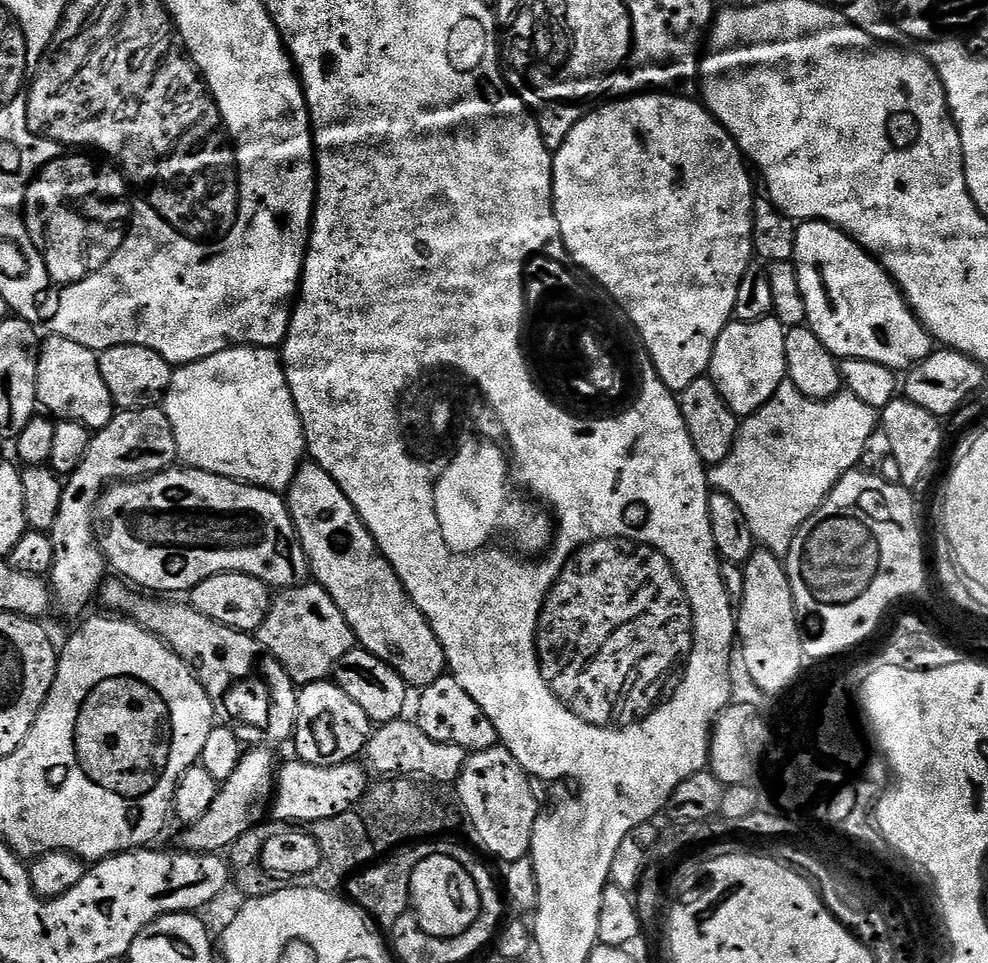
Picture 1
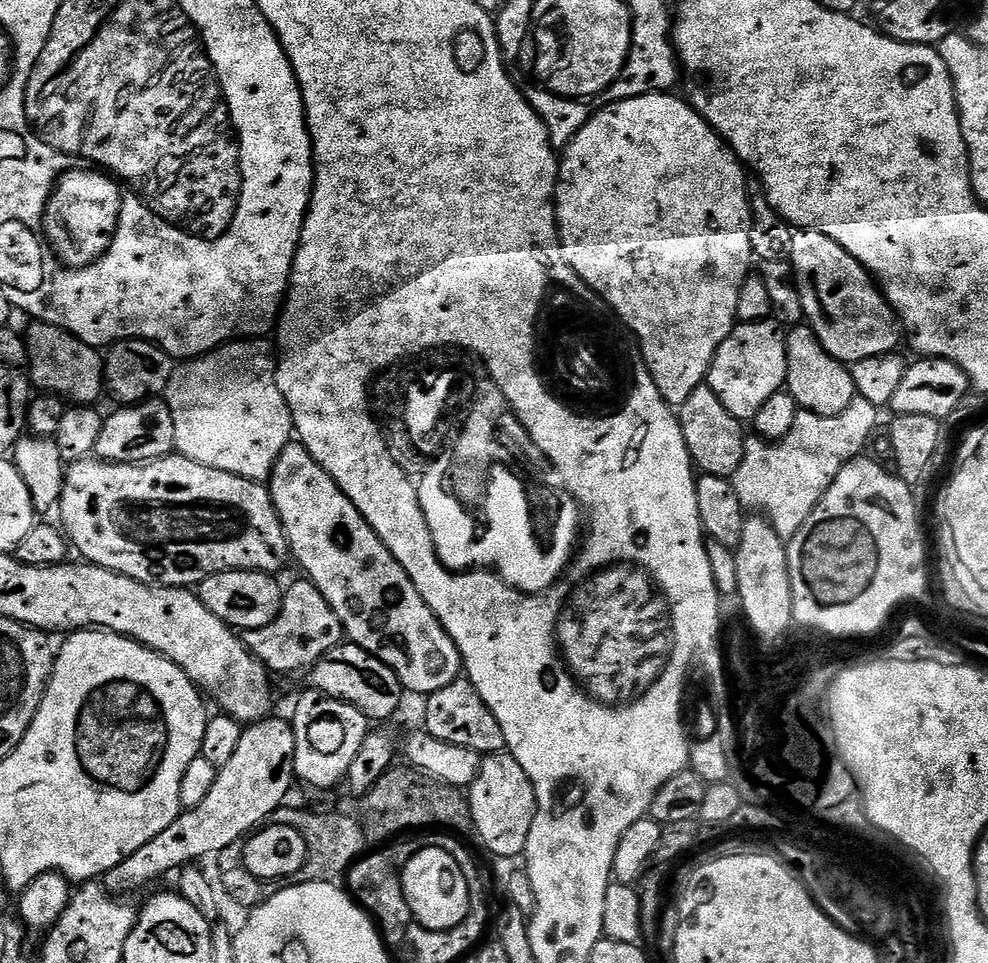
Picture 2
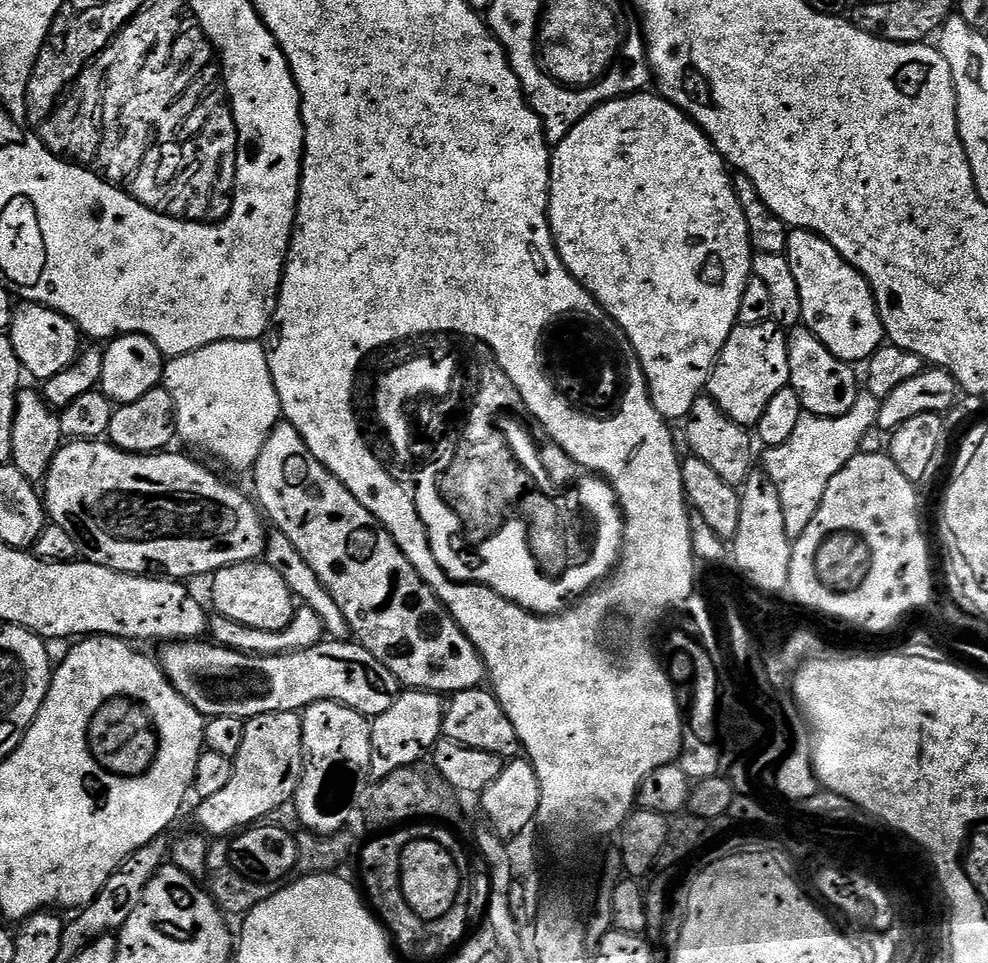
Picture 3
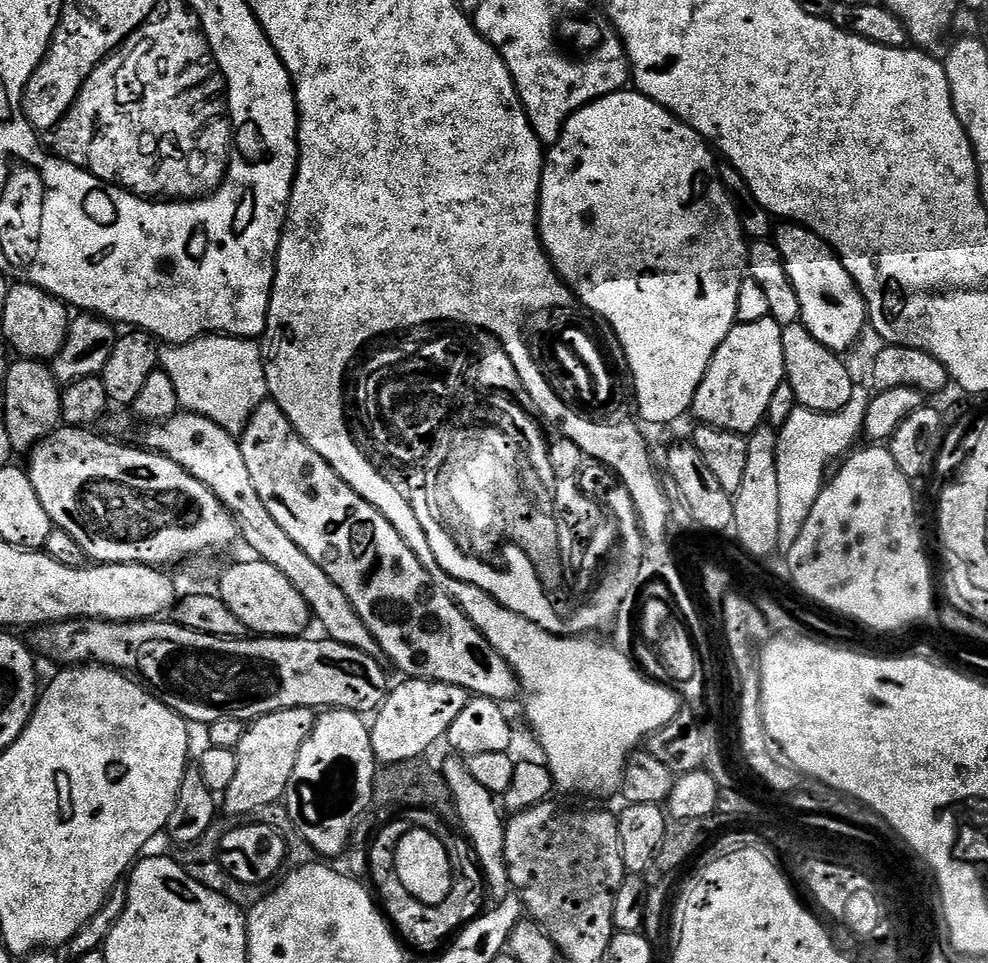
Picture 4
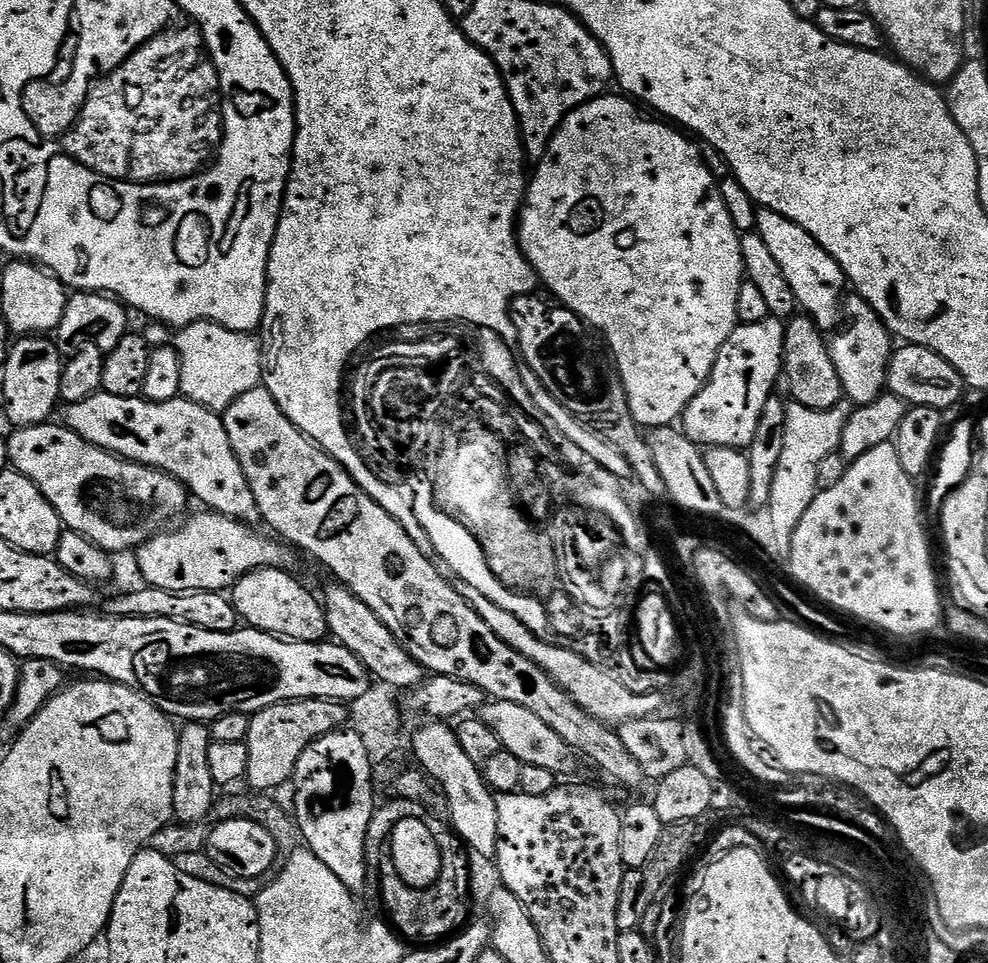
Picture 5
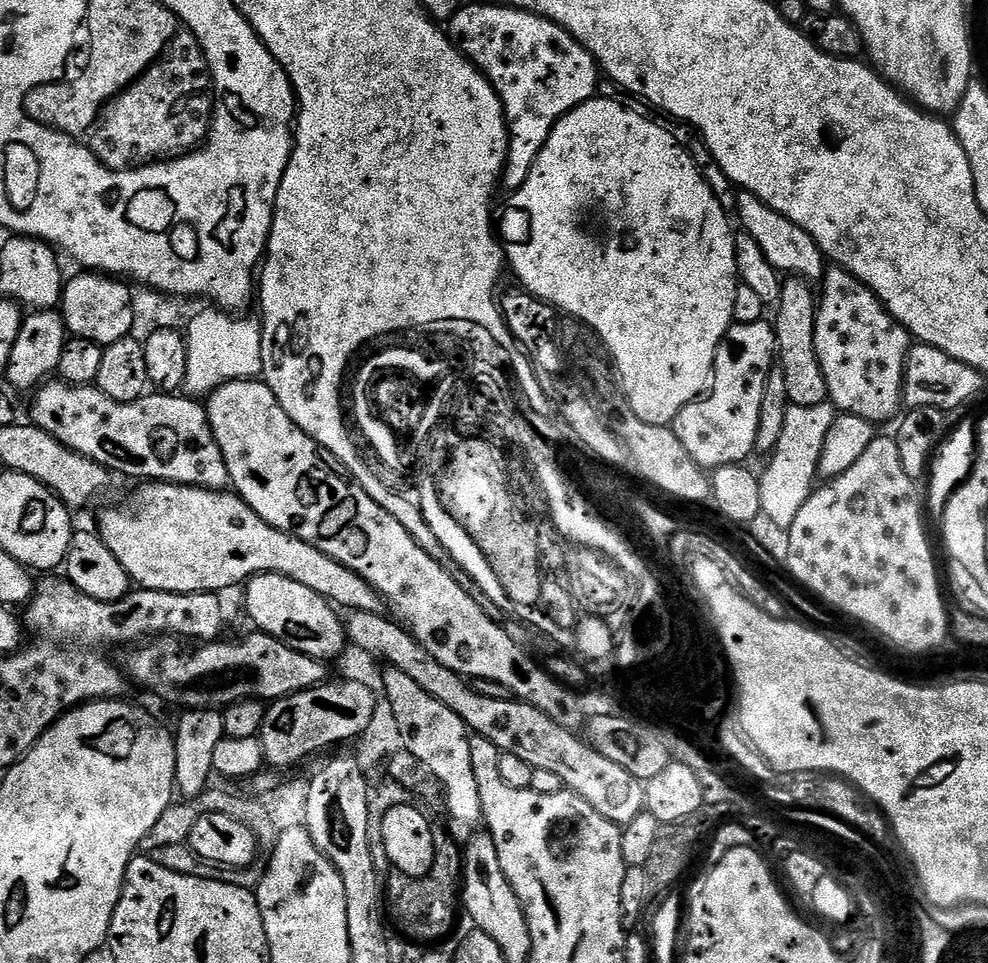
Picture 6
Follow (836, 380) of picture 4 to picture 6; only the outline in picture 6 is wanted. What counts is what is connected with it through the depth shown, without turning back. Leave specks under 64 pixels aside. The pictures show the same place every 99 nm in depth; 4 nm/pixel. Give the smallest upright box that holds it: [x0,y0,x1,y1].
[775,278,828,406]

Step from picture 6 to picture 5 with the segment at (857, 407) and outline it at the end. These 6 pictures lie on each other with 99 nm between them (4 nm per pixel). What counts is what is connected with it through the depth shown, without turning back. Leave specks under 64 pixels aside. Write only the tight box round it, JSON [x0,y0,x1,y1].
[830,294,894,405]

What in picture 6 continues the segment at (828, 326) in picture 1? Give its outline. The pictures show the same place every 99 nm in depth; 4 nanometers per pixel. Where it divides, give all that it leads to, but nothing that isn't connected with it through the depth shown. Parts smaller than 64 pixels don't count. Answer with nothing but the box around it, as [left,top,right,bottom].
[734,191,826,282]

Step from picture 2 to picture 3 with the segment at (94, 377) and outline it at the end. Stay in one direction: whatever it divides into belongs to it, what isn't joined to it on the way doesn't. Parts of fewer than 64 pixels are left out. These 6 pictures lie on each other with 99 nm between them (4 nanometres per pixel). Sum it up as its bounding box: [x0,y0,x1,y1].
[6,303,82,382]

